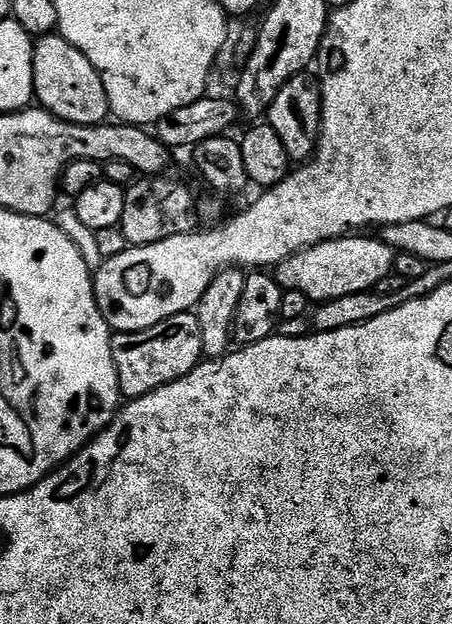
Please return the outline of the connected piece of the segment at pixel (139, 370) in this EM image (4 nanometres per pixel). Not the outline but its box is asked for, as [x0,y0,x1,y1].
[111,311,204,400]

